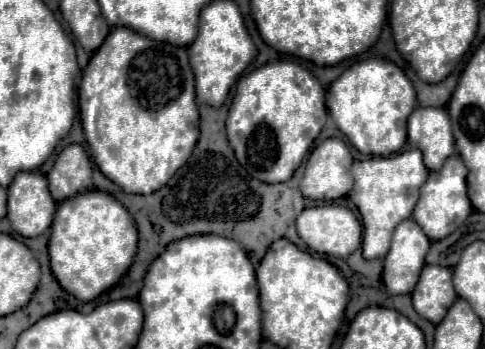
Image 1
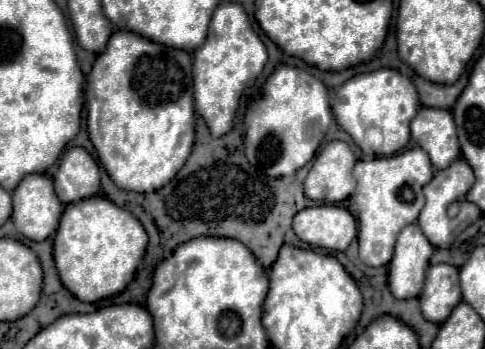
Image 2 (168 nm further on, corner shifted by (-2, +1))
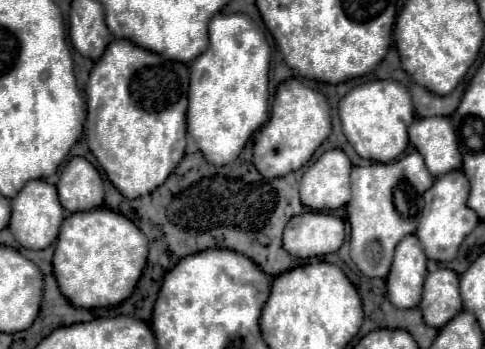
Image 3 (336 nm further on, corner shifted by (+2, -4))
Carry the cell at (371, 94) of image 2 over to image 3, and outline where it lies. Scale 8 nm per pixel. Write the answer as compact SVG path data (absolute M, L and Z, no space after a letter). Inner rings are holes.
M373 80L355 86L339 102L343 134L361 158L391 162L407 148L407 128L413 122L413 104L409 90L395 80Z

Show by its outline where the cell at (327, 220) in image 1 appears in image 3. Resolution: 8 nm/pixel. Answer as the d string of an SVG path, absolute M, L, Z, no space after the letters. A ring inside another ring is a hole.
M305 212L293 216L283 232L283 248L295 258L313 258L337 252L345 238L341 218L323 212Z

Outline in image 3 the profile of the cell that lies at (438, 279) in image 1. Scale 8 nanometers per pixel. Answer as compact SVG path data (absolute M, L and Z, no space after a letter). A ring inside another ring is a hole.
M439 268L425 278L421 312L429 326L441 328L461 312L459 276L449 268Z

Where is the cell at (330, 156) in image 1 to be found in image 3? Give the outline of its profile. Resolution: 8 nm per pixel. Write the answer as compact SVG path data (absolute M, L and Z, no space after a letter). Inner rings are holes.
M327 150L301 178L301 202L311 210L337 210L351 198L351 162L343 150Z

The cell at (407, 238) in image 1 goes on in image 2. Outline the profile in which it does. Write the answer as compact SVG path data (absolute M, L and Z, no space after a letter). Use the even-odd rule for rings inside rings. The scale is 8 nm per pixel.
M411 223L403 227L389 263L389 289L395 299L411 299L421 293L431 255L433 245L421 233L419 225Z

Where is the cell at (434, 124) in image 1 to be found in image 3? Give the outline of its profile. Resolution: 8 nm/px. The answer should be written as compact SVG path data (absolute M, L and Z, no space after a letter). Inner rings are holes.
M417 118L409 126L409 142L421 152L433 176L443 176L461 168L457 136L449 118Z

